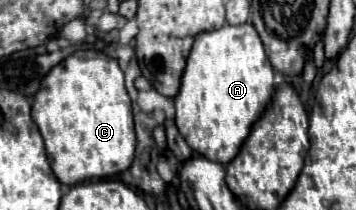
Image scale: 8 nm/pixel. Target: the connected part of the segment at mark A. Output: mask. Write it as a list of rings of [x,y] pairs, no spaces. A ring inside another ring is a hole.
[[[251,23],[199,33],[175,97],[177,129],[197,155],[227,165],[239,153],[251,127],[271,105],[273,93],[273,67]]]

